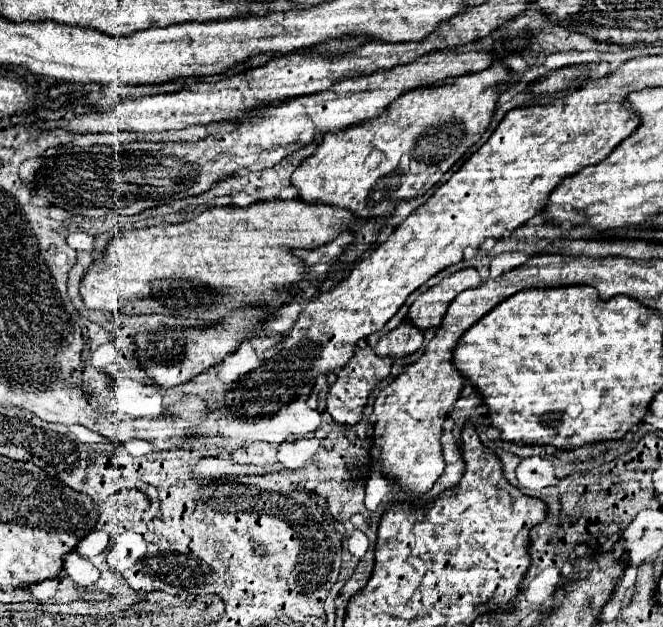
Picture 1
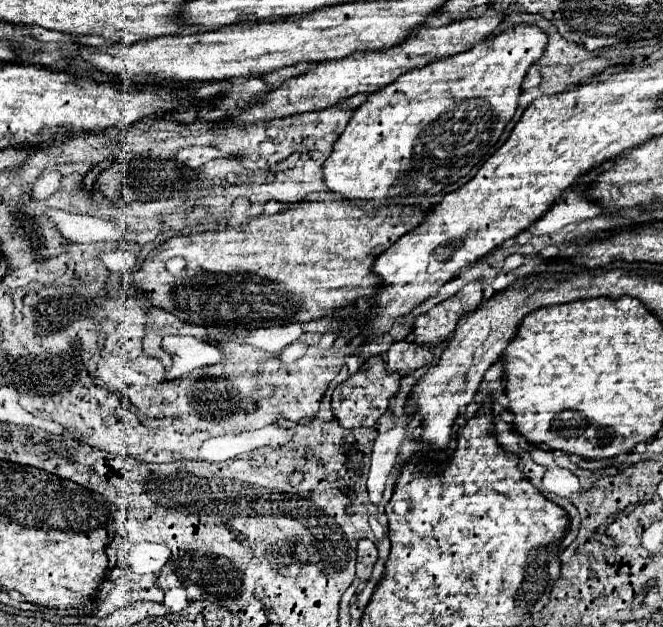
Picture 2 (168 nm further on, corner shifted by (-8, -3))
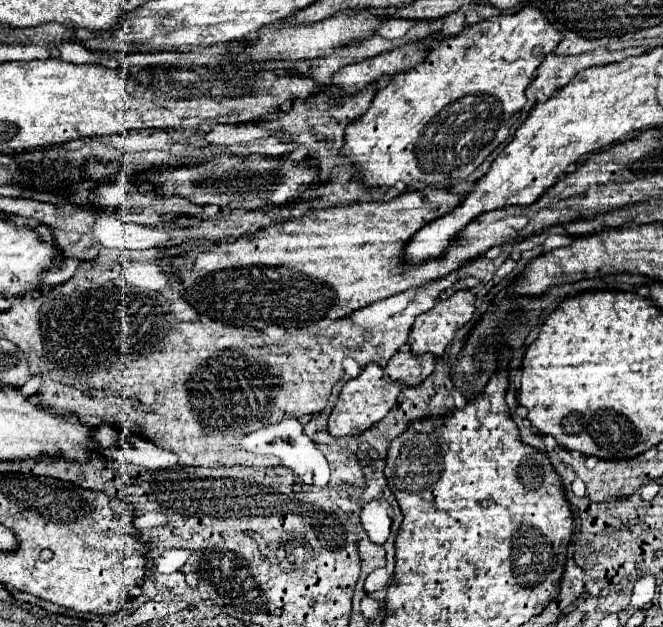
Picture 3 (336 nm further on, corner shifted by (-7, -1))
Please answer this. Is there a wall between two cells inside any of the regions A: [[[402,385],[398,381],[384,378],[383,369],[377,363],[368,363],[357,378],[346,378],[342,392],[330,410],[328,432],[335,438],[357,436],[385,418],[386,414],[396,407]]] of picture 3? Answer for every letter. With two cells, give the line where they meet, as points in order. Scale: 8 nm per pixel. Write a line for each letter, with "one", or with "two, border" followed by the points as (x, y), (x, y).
A: one

